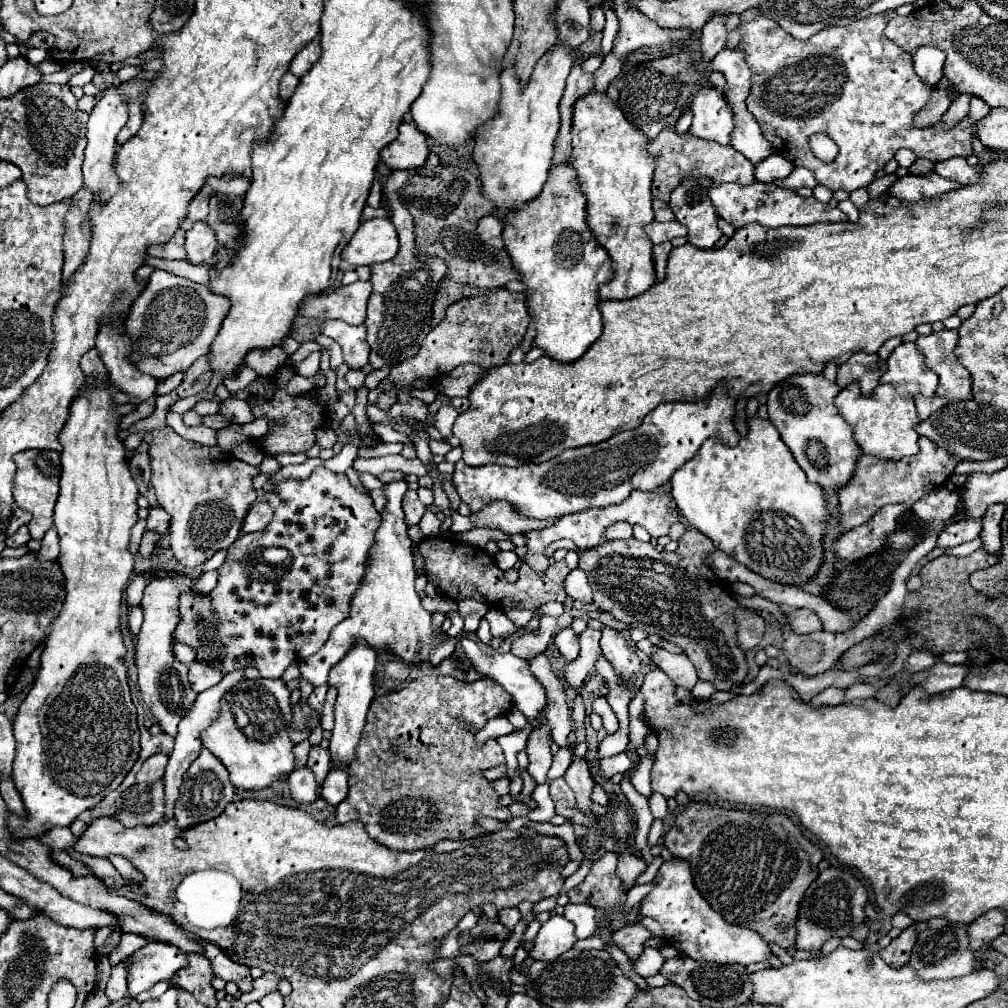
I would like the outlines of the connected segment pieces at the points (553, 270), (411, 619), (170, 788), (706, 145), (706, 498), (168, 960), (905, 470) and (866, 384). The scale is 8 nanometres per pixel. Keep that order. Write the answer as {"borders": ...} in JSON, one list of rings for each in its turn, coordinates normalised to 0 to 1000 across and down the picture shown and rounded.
{"borders":[[[[565,160],[548,164],[542,186],[534,195],[520,201],[514,207],[506,207],[500,215],[500,239],[510,259],[510,265],[518,271],[518,281],[524,285],[522,305],[532,320],[530,342],[540,346],[544,354],[552,358],[571,358],[597,330],[597,313],[593,309],[593,287],[609,275],[607,259],[601,247],[587,235],[581,221],[581,195],[571,180]]],[[[389,477],[381,485],[385,499],[379,511],[379,519],[373,527],[373,539],[367,545],[363,557],[365,563],[359,582],[351,588],[347,596],[347,610],[329,624],[327,634],[315,648],[298,656],[298,672],[308,676],[310,682],[323,680],[329,658],[339,656],[355,636],[363,636],[373,648],[383,646],[397,652],[399,656],[415,660],[425,654],[431,642],[438,640],[444,634],[440,626],[431,626],[427,608],[417,600],[417,592],[411,582],[413,566],[409,553],[409,537],[405,535],[405,521],[401,519],[399,509],[399,493],[403,485],[403,477]]],[[[238,662],[238,664],[230,666],[230,668],[224,668],[216,680],[212,680],[212,682],[200,686],[200,688],[194,691],[194,695],[192,695],[188,707],[185,707],[185,711],[179,715],[175,739],[173,739],[173,745],[171,745],[171,749],[169,749],[169,755],[167,755],[165,767],[163,767],[163,779],[165,779],[165,813],[169,813],[171,807],[173,807],[173,795],[177,793],[177,781],[181,779],[183,767],[187,765],[187,761],[190,759],[190,755],[196,751],[196,747],[198,747],[198,743],[200,743],[200,733],[198,733],[200,725],[208,719],[208,715],[212,715],[212,713],[218,709],[220,691],[222,691],[226,686],[230,686],[236,678],[240,678],[242,674],[244,674],[242,662]]],[[[669,126],[659,128],[651,138],[643,142],[643,152],[651,158],[651,170],[647,180],[647,201],[649,201],[649,217],[651,219],[667,219],[667,207],[663,205],[665,189],[673,186],[673,180],[685,172],[687,176],[702,176],[708,182],[732,182],[746,184],[748,180],[748,164],[736,156],[728,146],[712,144],[710,140],[692,138],[687,134],[669,134]]],[[[746,412],[740,414],[740,422],[742,430],[740,434],[734,434],[730,443],[718,441],[712,434],[704,434],[694,443],[692,453],[687,459],[677,461],[677,465],[673,465],[673,469],[665,475],[667,493],[685,523],[704,533],[710,545],[722,549],[732,559],[766,576],[780,580],[800,578],[812,566],[815,557],[813,535],[817,529],[817,515],[821,511],[817,487],[800,477],[794,461],[762,416]]],[[[147,936],[133,943],[125,951],[129,989],[137,989],[155,975],[167,973],[177,961],[181,961],[181,957],[185,957],[185,945],[171,938]]],[[[919,434],[911,436],[911,443],[913,443],[913,447],[909,451],[897,453],[895,457],[877,457],[873,453],[865,453],[859,449],[851,455],[851,465],[849,465],[849,471],[843,475],[841,485],[831,487],[831,491],[833,491],[833,515],[831,515],[833,529],[839,529],[839,527],[859,519],[873,503],[877,503],[881,499],[899,499],[903,503],[915,491],[933,483],[933,479],[937,479],[940,475],[940,469],[944,469],[944,465],[950,457],[946,457],[946,453],[942,453],[938,449],[938,445],[931,445]]],[[[847,350],[839,360],[831,364],[831,382],[839,384],[847,378],[853,380],[857,392],[863,392],[871,382],[873,374],[879,368],[879,360],[865,350]]]]}

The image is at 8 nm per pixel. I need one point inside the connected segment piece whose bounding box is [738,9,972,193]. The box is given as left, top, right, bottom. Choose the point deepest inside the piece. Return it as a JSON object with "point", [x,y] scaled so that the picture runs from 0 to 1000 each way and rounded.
{"point":[845,82]}

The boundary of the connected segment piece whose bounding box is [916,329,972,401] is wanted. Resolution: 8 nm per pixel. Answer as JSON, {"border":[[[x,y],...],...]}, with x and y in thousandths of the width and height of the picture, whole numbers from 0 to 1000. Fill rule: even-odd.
{"border":[[[933,328],[923,330],[919,334],[911,334],[909,344],[917,350],[919,360],[927,370],[933,374],[931,392],[940,394],[942,398],[956,398],[962,396],[964,380],[962,370],[952,362],[952,358],[946,352],[946,346],[950,342],[950,328]]]}

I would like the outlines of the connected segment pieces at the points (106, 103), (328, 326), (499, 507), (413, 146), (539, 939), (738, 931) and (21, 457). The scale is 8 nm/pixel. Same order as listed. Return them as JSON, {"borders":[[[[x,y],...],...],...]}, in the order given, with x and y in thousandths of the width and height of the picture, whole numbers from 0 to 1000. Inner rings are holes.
{"borders":[[[[107,86],[101,94],[101,98],[95,102],[95,106],[89,112],[89,120],[87,120],[87,146],[85,146],[85,158],[83,158],[83,188],[91,189],[93,193],[97,193],[97,201],[103,203],[119,186],[119,178],[113,170],[113,158],[115,158],[115,150],[117,150],[117,142],[115,142],[115,134],[119,132],[119,128],[125,124],[127,120],[127,102],[121,98],[119,86]]],[[[323,316],[319,318],[317,330],[331,336],[339,344],[341,358],[349,366],[357,366],[365,360],[367,346],[363,340],[363,322],[347,322],[337,316]]],[[[490,499],[490,501],[482,501],[480,505],[476,505],[474,509],[468,509],[464,513],[458,513],[447,505],[448,529],[458,529],[458,527],[468,527],[472,523],[482,523],[482,525],[496,525],[500,529],[520,529],[520,527],[528,527],[528,525],[540,525],[544,521],[544,517],[522,517],[522,513],[514,513],[514,509],[510,509],[510,505],[506,505],[504,501],[498,499]]],[[[399,122],[397,134],[377,150],[377,160],[385,168],[407,168],[421,164],[425,156],[423,136],[411,128],[411,122]]],[[[548,908],[534,924],[528,941],[524,941],[524,949],[530,953],[550,953],[558,945],[562,945],[571,934],[569,918],[562,914],[562,910]]],[[[677,852],[661,854],[653,864],[653,878],[639,890],[635,906],[651,912],[659,924],[665,938],[669,938],[679,947],[692,953],[710,955],[756,955],[766,949],[762,936],[746,922],[720,916],[690,884],[685,870],[685,860]]],[[[22,447],[14,451],[16,457],[16,475],[14,475],[14,497],[24,507],[32,509],[32,517],[28,519],[30,533],[42,535],[44,529],[52,523],[54,501],[58,495],[58,477],[60,477],[60,453],[56,447]]]]}

